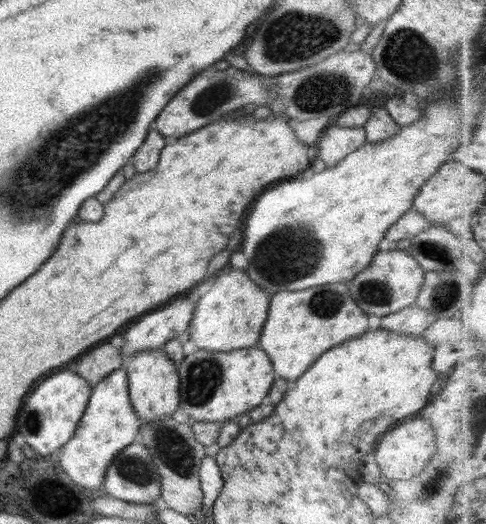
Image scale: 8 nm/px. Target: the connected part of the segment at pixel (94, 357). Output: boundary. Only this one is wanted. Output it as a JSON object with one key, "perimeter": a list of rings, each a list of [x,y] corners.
{"perimeter":[[[104,343],[100,347],[92,347],[80,357],[76,365],[76,373],[81,375],[93,388],[111,371],[123,369],[125,362],[118,348],[110,343]]]}

